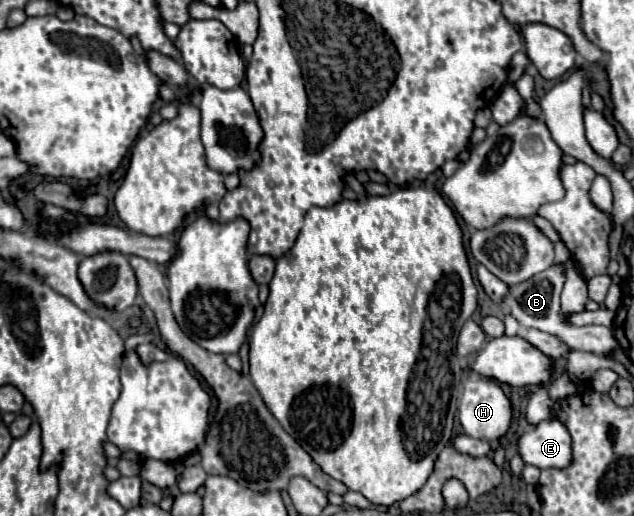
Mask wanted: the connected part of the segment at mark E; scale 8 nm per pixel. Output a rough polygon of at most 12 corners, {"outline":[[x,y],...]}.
{"outline":[[557,417],[521,435],[527,465],[571,465],[571,435]]}

